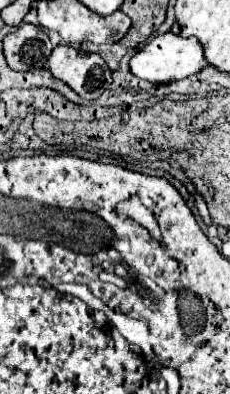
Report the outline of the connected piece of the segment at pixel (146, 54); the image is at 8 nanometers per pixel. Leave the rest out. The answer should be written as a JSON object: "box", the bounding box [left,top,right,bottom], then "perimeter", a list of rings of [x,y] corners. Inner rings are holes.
{"box":[129,32,207,84],"perimeter":[[[165,32],[165,34],[155,36],[153,40],[145,42],[139,48],[139,52],[131,58],[129,66],[131,66],[131,72],[135,76],[139,76],[139,78],[149,80],[149,82],[155,82],[155,84],[165,84],[165,82],[183,80],[187,76],[193,76],[193,74],[201,72],[207,66],[207,58],[205,58],[205,52],[203,52],[201,42],[195,36],[183,38],[179,34]]]}

